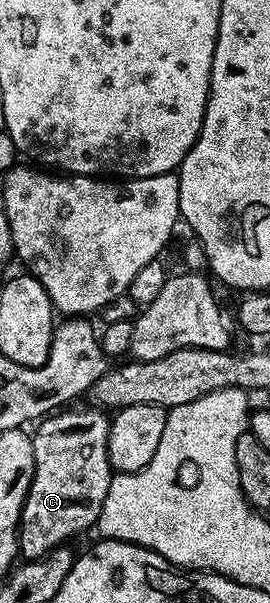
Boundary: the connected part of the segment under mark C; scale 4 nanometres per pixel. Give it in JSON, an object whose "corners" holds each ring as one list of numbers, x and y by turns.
{"corners":[[72,405,67,409,57,410,55,413,39,420,35,424,34,430,31,432,32,444,34,445,34,477,32,484,28,490,28,496,24,502,24,508,20,514,20,550,19,554,25,560,43,559,44,556,49,555,56,547,65,546,69,541,75,537,79,531,84,531,88,526,95,524,100,517,100,510,102,509,102,501,106,501,106,489,110,489,110,481,113,477,112,462,108,460,108,428,110,426,110,419,101,408,95,405,87,405,88,407,76,407,80,405]]}

